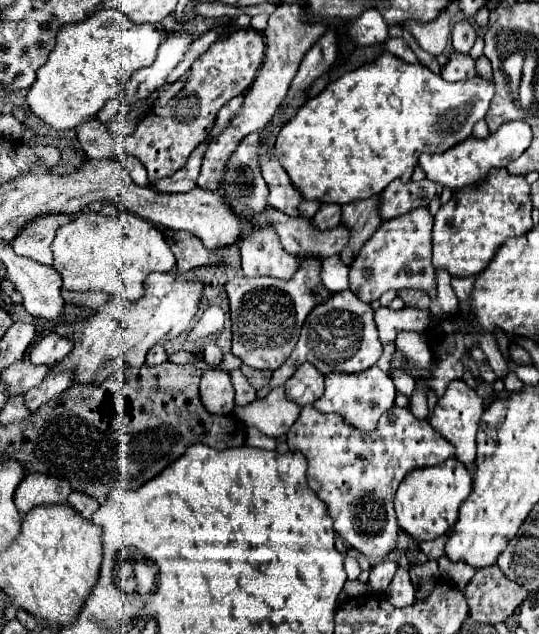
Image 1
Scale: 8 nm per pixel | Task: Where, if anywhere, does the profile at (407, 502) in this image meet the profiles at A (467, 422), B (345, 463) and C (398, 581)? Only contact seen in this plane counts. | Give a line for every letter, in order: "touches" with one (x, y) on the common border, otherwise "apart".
A: touches (463, 462)
B: touches (405, 477)
C: apart

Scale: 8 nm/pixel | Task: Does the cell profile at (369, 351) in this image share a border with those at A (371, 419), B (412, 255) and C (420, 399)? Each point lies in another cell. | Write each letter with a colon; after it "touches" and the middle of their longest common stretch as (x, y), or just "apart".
A: touches (350, 372)
B: touches (358, 296)
C: apart

